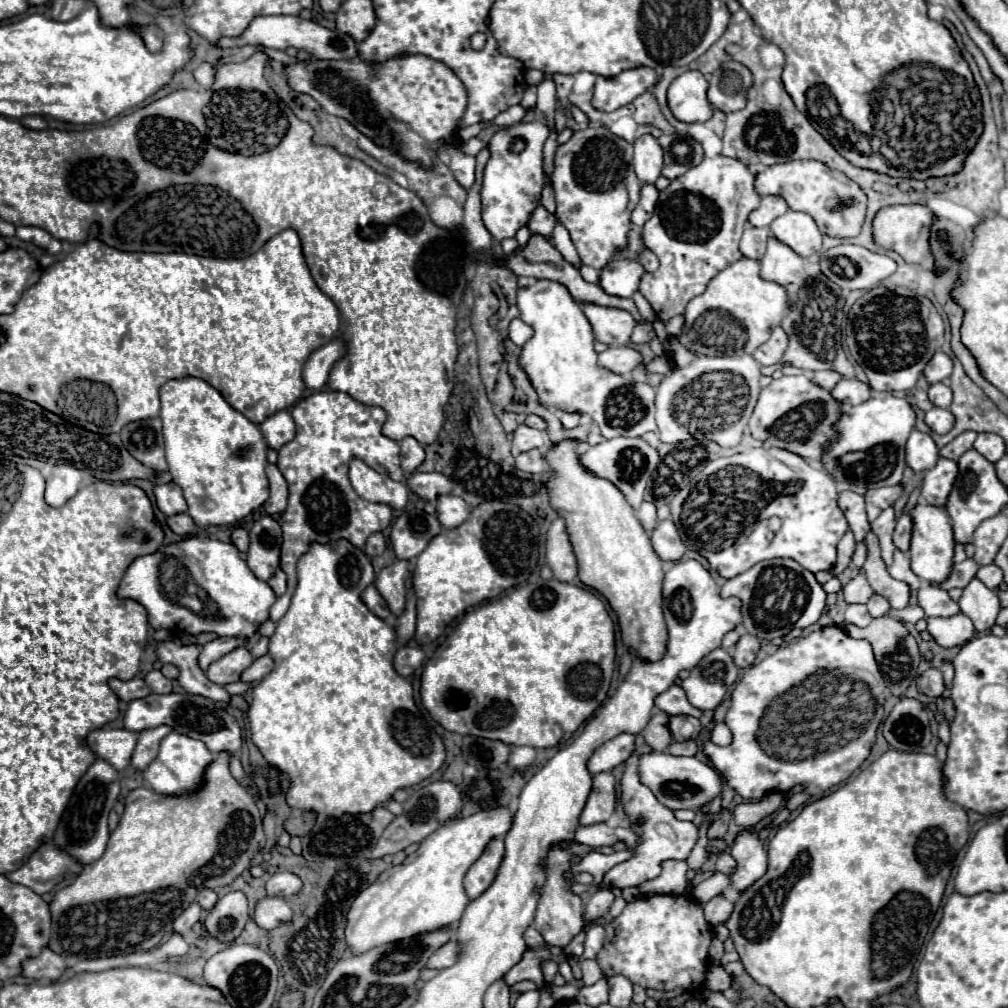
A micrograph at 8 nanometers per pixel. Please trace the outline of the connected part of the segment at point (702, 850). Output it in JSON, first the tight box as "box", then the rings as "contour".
{"box":[687,821,713,872],"contour":[[[708,821],[708,823],[704,823],[699,827],[699,839],[696,843],[695,847],[691,851],[691,854],[687,858],[687,864],[690,869],[697,872],[701,869],[704,863],[707,861],[707,831],[708,827],[713,821]]]}

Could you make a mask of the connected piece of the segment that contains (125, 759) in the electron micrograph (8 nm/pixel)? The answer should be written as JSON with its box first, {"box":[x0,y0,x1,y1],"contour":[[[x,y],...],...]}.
{"box":[87,728,137,772],"contour":[[[99,728],[87,736],[87,746],[107,760],[117,772],[123,772],[131,764],[135,742],[137,734],[125,728]]]}

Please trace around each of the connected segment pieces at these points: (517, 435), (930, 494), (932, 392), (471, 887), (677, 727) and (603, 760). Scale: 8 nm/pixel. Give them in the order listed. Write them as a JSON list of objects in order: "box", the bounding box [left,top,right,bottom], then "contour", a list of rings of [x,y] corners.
[{"box":[511,424,545,456],"contour":[[[521,424],[515,428],[513,432],[513,440],[511,440],[511,452],[513,456],[521,454],[521,452],[527,452],[531,448],[541,448],[545,444],[545,438],[543,438],[543,432],[527,426],[527,424]]]},{"box":[921,458,959,508],"contour":[[[939,458],[937,466],[925,472],[923,486],[921,486],[921,496],[927,504],[945,508],[947,496],[951,494],[951,488],[959,476],[959,466],[955,460]]]},{"box":[929,382,953,408],"contour":[[[937,382],[937,384],[931,384],[929,388],[929,400],[935,404],[935,406],[941,406],[941,408],[949,408],[951,400],[953,400],[953,392],[947,384],[943,382]]]},{"box":[465,838,505,900],"contour":[[[495,838],[487,844],[485,852],[481,854],[481,858],[469,868],[469,872],[465,874],[465,892],[469,896],[469,900],[479,898],[495,880],[495,874],[499,870],[499,864],[503,860],[505,854],[505,846],[501,838]]]},{"box":[669,714,703,742],"contour":[[[679,714],[669,716],[669,730],[677,742],[683,742],[683,740],[699,740],[703,728],[697,718],[689,714]]]},{"box":[589,732,637,774],"contour":[[[621,732],[617,736],[613,736],[611,740],[603,742],[595,754],[589,758],[589,772],[591,774],[599,774],[599,772],[609,772],[615,766],[627,762],[629,756],[633,756],[637,750],[635,746],[635,734],[629,732]]]}]

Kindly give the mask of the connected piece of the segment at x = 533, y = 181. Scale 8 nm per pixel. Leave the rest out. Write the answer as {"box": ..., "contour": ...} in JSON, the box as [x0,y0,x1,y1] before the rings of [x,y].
{"box":[481,118,551,242],"contour":[[[537,118],[533,122],[519,122],[515,126],[497,130],[487,144],[491,156],[485,166],[481,188],[483,224],[497,242],[503,238],[513,238],[539,206],[543,192],[543,144],[549,134],[551,130],[547,122]]]}

